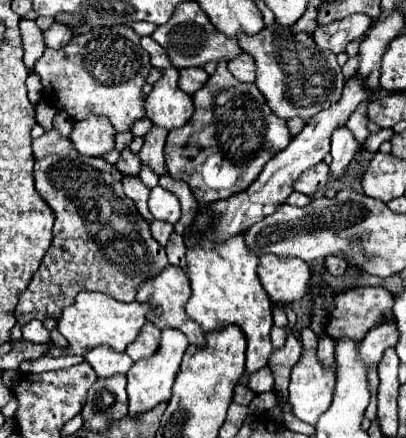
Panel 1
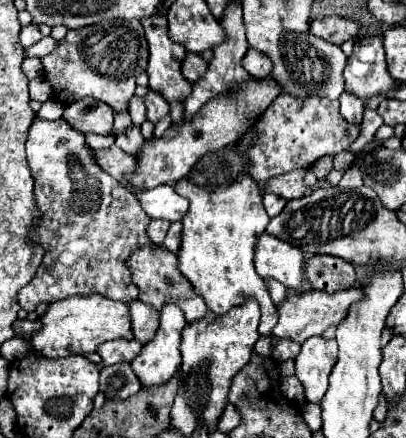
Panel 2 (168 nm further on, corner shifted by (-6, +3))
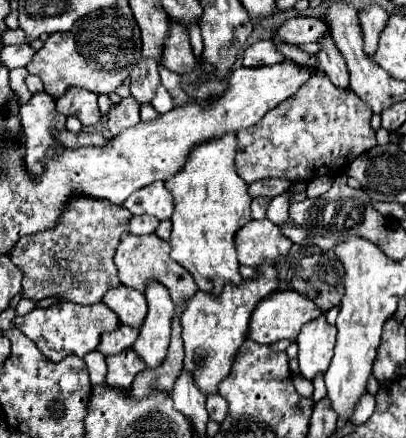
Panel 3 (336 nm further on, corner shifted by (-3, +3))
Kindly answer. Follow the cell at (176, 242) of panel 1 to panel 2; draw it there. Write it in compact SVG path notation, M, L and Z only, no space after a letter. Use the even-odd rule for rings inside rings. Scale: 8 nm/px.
M173 222L169 232L167 232L167 238L163 240L163 246L173 254L177 254L181 248L181 228L183 228L181 222Z

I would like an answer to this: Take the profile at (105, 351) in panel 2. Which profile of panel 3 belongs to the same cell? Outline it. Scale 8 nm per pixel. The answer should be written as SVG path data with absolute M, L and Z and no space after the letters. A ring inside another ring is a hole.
M120 324L116 330L106 332L106 334L100 338L98 350L100 350L104 356L112 356L112 354L118 354L118 352L122 352L122 350L132 348L132 342L136 342L136 338L138 338L138 328Z

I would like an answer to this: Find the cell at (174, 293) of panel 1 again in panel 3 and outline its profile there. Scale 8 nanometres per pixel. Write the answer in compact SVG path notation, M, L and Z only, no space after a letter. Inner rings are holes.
M124 234L120 238L118 248L116 248L114 262L118 266L118 278L120 278L120 282L124 286L130 286L134 290L144 292L148 280L158 280L170 290L170 296L172 296L174 304L190 300L196 294L196 290L198 290L192 274L188 274L188 270L184 270L180 264L176 264L170 258L170 244L166 240L162 240L162 238L158 238L156 234L148 234L148 236Z

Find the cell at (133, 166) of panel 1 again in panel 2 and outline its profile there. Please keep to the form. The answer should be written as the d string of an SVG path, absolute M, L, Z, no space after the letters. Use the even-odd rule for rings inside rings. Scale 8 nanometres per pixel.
M131 126L127 132L123 132L121 136L115 138L115 144L129 156L137 156L141 146L145 144L145 138L141 136L141 130L139 126Z

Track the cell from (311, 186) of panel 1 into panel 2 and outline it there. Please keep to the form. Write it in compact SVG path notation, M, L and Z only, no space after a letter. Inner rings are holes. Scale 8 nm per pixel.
M305 168L301 170L293 170L293 172L287 172L283 176L275 176L271 180L267 180L267 192L273 192L273 194L279 194L287 200L293 200L293 198L299 198L299 196L305 196L307 192L307 186L305 186Z

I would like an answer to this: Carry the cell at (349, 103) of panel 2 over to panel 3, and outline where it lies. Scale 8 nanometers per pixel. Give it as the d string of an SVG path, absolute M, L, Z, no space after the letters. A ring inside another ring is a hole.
M326 34L320 38L320 50L316 52L320 68L328 74L334 86L348 88L348 70L344 66L344 58L340 58L340 52L336 50L336 44L332 42L332 36Z

